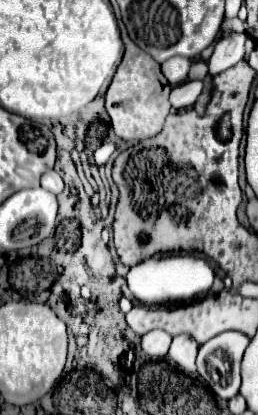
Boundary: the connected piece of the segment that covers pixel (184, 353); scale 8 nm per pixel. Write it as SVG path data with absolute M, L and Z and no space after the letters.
M176 335L172 339L168 359L182 373L194 373L196 371L196 363L194 363L196 353L198 353L198 343L190 335Z

